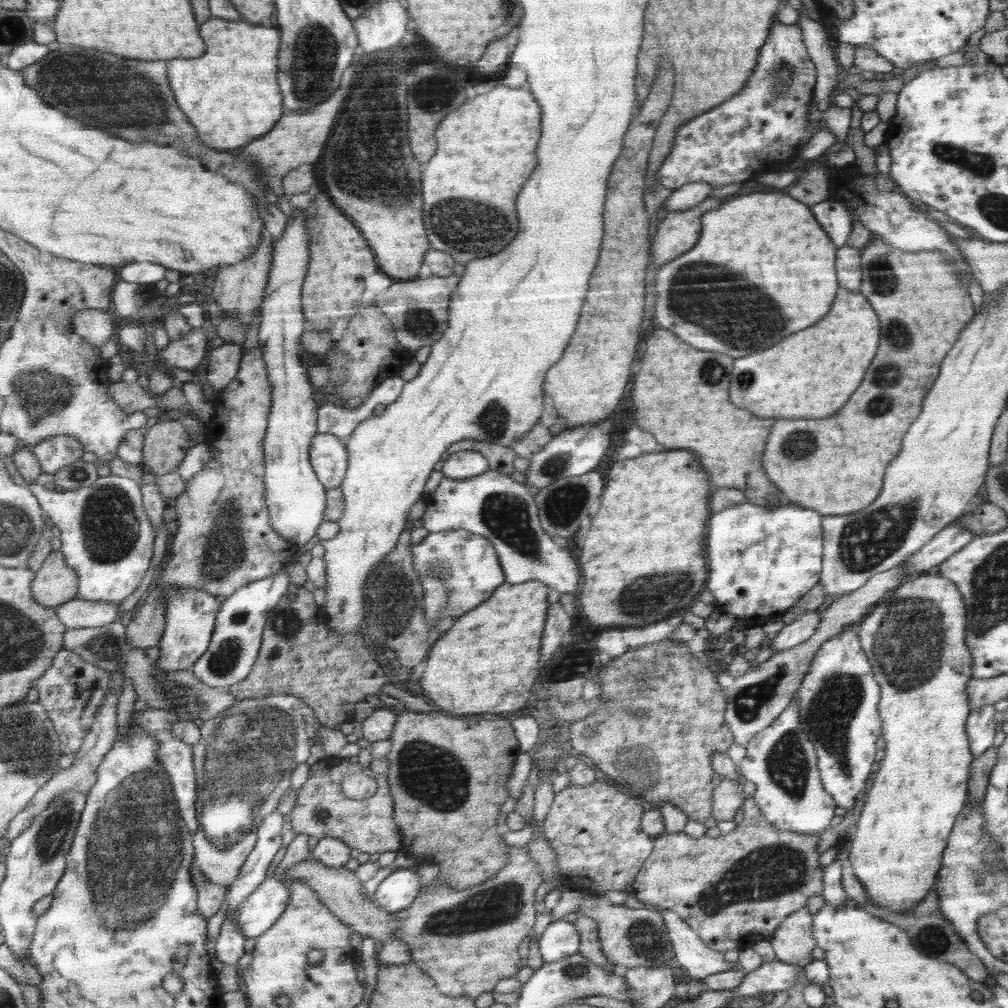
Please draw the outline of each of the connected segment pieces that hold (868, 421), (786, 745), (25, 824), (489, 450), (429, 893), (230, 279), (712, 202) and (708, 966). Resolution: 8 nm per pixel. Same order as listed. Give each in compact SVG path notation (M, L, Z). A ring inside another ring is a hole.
M872 238L861 251L862 278L860 293L868 296L880 312L880 324L884 324L884 344L878 346L878 352L860 384L860 388L850 396L848 404L836 414L820 420L778 420L772 428L772 440L768 440L768 450L764 451L764 468L768 468L771 481L784 488L783 493L792 503L814 508L824 518L828 515L849 515L858 512L878 498L884 472L890 460L900 452L902 436L908 426L918 419L923 411L923 400L933 387L940 370L940 362L958 340L960 330L972 320L974 312L968 290L962 284L962 278L954 264L946 260L940 252L901 251L884 242L884 239Z
M795 699L791 700L790 706L770 727L755 735L745 748L746 757L737 764L737 769L748 782L756 785L755 804L764 812L767 821L774 824L776 828L800 834L822 833L822 830L830 824L830 820L834 818L834 812L840 811L834 804L834 797L823 787L818 768L818 750L814 748L807 733L802 729L802 717Z
M113 674L115 678L115 691L110 696L107 696L106 702L104 702L100 712L95 720L95 724L92 727L91 734L87 736L84 746L76 758L75 764L67 769L61 769L56 773L50 783L45 784L40 790L39 794L32 799L32 802L25 808L16 818L11 822L11 828L7 832L7 838L14 841L20 838L21 834L24 834L28 830L32 823L36 820L36 817L43 813L60 795L71 790L77 790L87 795L96 786L98 782L98 769L100 769L104 760L108 758L114 745L119 739L118 728L118 708L120 708L120 697L124 692L124 674Z
M464 439L452 443L450 447L448 447L447 452L451 455L464 450L474 450L486 457L490 470L495 470L509 476L515 471L513 464L518 456L510 446L482 442L474 439Z
M528 847L510 848L510 862L484 883L457 891L446 883L442 875L423 886L419 897L410 907L396 911L396 936L411 948L412 962L431 976L440 992L446 996L470 996L475 999L485 992L493 992L499 980L514 977L524 963L518 956L520 942L530 934L536 922L534 894L540 888L542 874L539 864L531 857Z
M264 230L262 239L254 254L240 262L240 264L226 264L226 266L219 268L214 274L216 285L213 290L213 300L221 306L226 314L239 320L248 328L250 322L252 322L254 316L256 316L258 304L263 302L262 296L265 295L267 284L270 282L268 280L268 274L271 274L270 266L272 266L273 260L273 246L274 240L272 240L270 234Z
M707 197L694 208L666 215L659 223L652 243L652 264L656 266L656 271L690 251L699 242L702 234L700 220L710 210L716 210L720 204L722 200Z
M662 909L660 915L667 925L667 933L675 951L674 960L681 966L685 977L703 979L730 969L744 971L737 963L725 961L724 953L708 948L676 912Z

